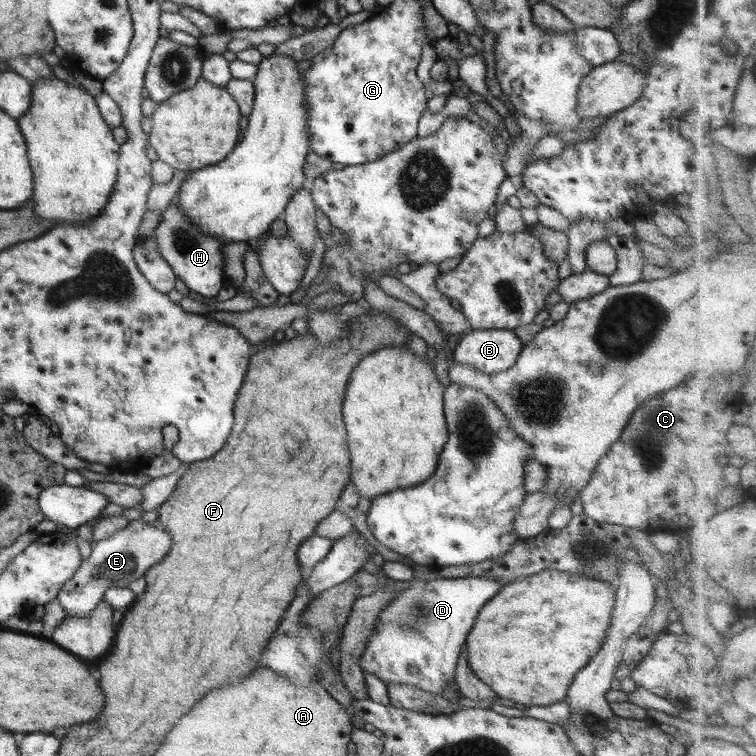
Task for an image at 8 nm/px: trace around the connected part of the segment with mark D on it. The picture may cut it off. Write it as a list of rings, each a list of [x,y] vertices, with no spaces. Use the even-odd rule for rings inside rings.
[[[444,578],[408,581],[388,605],[378,611],[376,626],[358,657],[362,672],[374,674],[384,684],[408,684],[429,694],[442,696],[455,680],[455,668],[476,612],[500,590],[502,584],[492,578]]]

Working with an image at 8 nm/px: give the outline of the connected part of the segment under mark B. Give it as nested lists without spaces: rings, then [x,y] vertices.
[[[510,329],[471,330],[453,347],[452,356],[458,363],[494,374],[511,369],[524,345]]]

